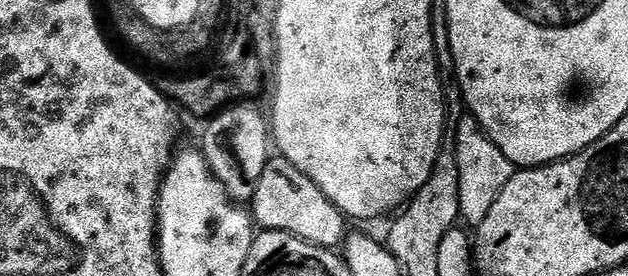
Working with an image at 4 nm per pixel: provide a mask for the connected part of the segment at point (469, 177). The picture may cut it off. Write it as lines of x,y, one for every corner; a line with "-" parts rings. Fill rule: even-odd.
471,113
465,114
455,124
456,160
458,161
458,177
460,178
460,218
469,228
475,229
482,221
486,221
486,213
490,213
494,201
498,201
498,193
506,189
506,181
514,173
514,164
508,160
506,153
490,141
490,137
480,128
480,122

